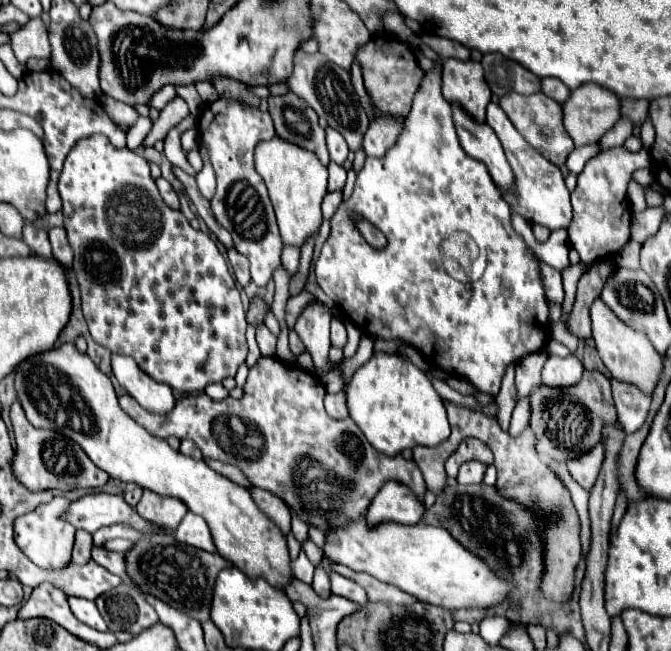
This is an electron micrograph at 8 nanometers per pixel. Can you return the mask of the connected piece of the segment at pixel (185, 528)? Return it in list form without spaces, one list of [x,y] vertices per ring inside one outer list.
[[[186,513],[186,517],[182,519],[182,523],[178,525],[174,537],[176,537],[176,541],[180,541],[180,543],[196,545],[198,549],[208,549],[208,551],[214,553],[212,535],[210,535],[210,531],[208,531],[206,521],[204,521],[200,515]]]

